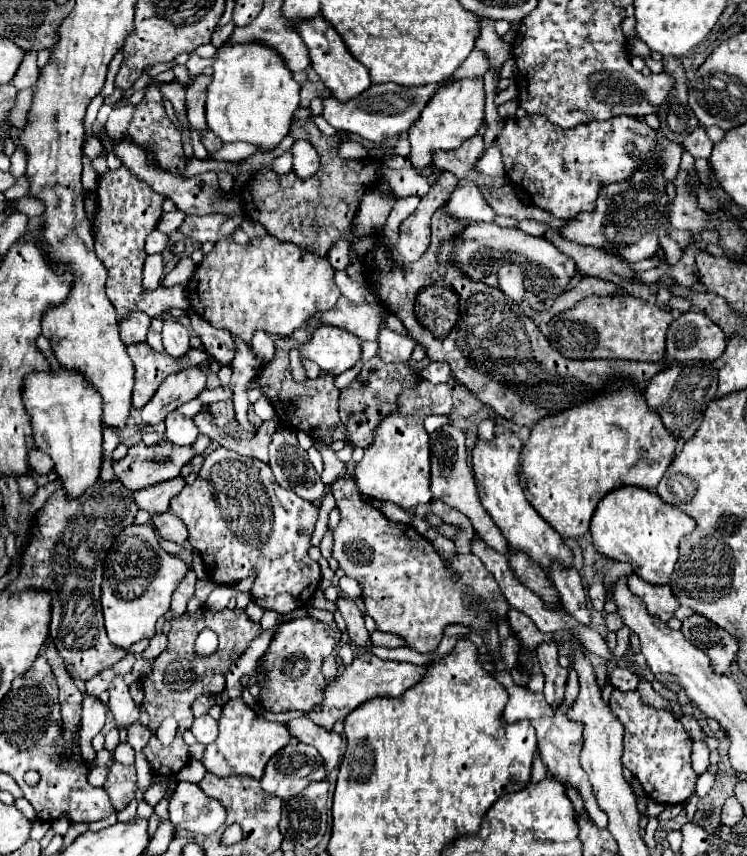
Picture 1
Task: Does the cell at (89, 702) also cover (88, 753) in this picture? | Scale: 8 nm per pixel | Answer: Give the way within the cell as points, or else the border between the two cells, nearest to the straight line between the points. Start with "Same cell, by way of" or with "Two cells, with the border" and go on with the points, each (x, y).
Same cell, by way of (87, 728)

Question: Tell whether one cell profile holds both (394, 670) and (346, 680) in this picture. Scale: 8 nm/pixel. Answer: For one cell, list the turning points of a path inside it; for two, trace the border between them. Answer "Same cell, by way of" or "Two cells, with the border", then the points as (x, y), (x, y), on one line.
Same cell, by way of (370, 677)

